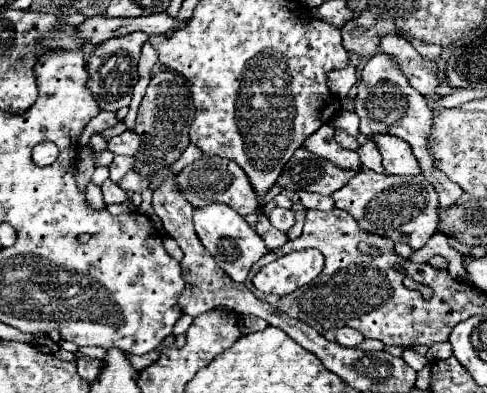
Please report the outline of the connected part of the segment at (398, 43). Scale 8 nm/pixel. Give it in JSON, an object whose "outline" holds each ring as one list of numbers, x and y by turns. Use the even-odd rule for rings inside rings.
{"outline":[[399,34,395,36,383,36,381,38,381,50,385,54,391,54,395,62,401,66,405,76,409,78,411,86,419,90,421,94,429,94,437,88,437,66,425,58,411,46,411,42]]}

